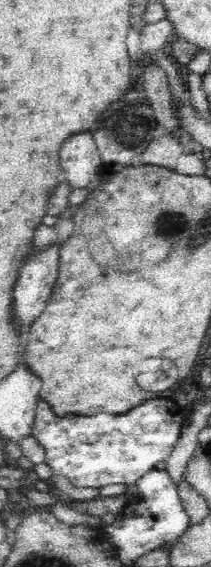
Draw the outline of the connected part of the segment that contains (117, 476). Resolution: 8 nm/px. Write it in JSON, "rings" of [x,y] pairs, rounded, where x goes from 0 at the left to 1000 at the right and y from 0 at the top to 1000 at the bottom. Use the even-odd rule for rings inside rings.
{"rings":[[[735,702],[706,707],[682,709],[673,714],[635,718],[578,730],[502,730],[488,727],[436,730],[427,735],[265,735],[265,730],[246,727],[246,720],[227,713],[209,713],[199,705],[185,707],[175,716],[161,753],[152,757],[152,769],[161,769],[185,785],[213,792],[213,813],[218,820],[242,825],[242,832],[280,840],[313,841],[332,855],[360,859],[460,859],[483,861],[502,855],[559,855],[559,854],[611,854],[640,855],[645,848],[664,847],[664,841],[682,841],[711,827],[739,825],[739,820],[763,813],[777,815],[782,810],[810,801],[810,795],[825,792],[834,780],[858,765],[858,753],[867,739],[877,737],[872,723],[825,707],[825,704],[801,702]]]}

